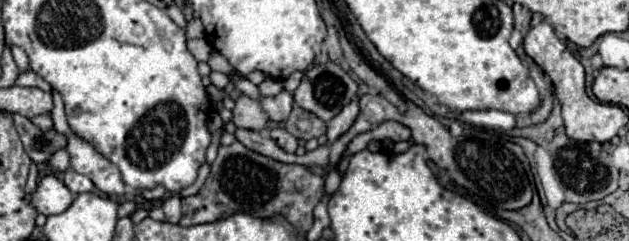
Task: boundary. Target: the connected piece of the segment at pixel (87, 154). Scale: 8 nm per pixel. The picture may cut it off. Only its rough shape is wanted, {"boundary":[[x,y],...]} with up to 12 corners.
{"boundary":[[54,95],[54,129],[66,137],[70,167],[108,195],[122,195],[118,167],[78,137]]}

